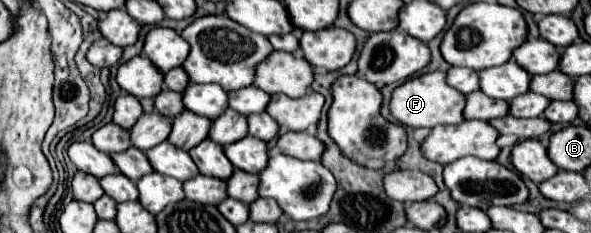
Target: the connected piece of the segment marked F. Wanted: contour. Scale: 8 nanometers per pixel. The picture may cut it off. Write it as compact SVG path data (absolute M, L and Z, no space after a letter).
M429 72L407 80L405 84L393 90L389 102L391 116L409 128L435 128L439 124L459 124L463 122L463 108L465 96L445 84L445 72Z

